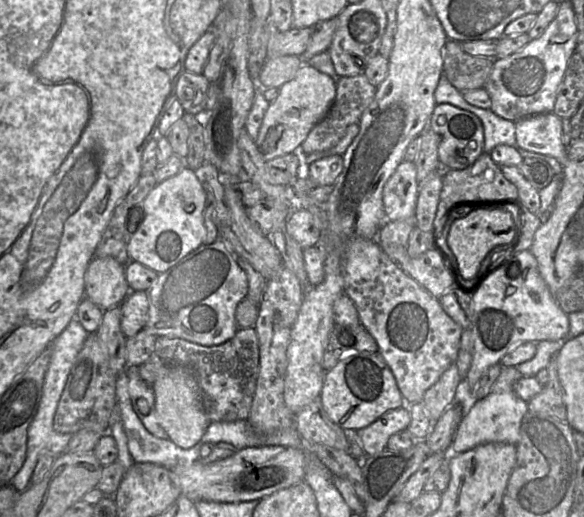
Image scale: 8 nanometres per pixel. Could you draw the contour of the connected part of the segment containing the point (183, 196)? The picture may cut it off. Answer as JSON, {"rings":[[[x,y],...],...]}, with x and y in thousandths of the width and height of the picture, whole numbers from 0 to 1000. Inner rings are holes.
{"rings":[[[315,323],[298,340],[269,354],[243,389],[240,402],[226,416],[228,443],[217,445],[217,487],[224,505],[235,505],[269,530],[303,511],[318,493],[344,476],[354,447],[348,431],[353,369],[334,331]]]}

